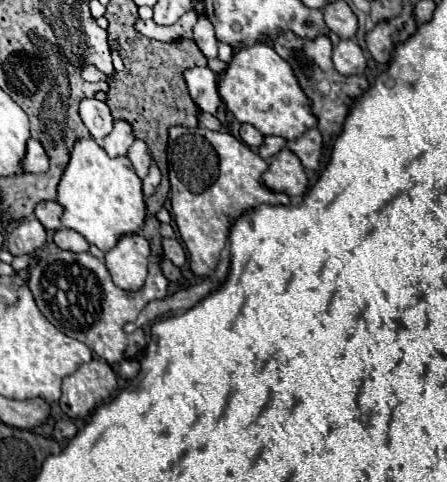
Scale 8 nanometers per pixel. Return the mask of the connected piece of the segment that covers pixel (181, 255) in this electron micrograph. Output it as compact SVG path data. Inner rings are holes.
M165 238L163 240L163 254L175 264L175 266L183 266L185 264L185 250L182 244L179 244L175 238Z

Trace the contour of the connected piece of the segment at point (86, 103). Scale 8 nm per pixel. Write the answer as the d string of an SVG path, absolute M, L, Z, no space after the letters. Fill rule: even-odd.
M87 98L79 104L79 114L81 114L83 124L87 126L87 130L97 142L101 142L113 128L113 116L105 102Z

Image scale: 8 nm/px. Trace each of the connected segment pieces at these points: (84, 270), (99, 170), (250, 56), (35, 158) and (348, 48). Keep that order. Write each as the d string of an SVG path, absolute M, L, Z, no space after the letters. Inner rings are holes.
M57 250L37 260L29 274L29 288L43 316L57 330L75 340L85 342L99 358L113 364L125 358L135 358L139 352L145 350L147 346L145 334L143 332L125 334L123 326L135 320L139 312L147 306L147 302L167 296L167 278L161 274L159 266L151 262L143 288L135 292L125 292L113 284L105 264L97 260L93 254Z
M79 138L71 150L71 160L57 190L57 204L63 206L61 224L77 230L103 252L111 250L119 236L139 232L145 218L145 198L141 180L135 176L129 158L109 158L93 138Z
M253 44L241 48L233 60L227 64L227 70L219 74L217 80L219 96L229 108L229 112L241 122L251 124L259 132L283 136L285 140L295 140L309 128L317 126L315 116L311 116L309 100L303 96L291 68L287 62L275 54L267 44Z
M37 140L27 142L25 158L21 160L21 168L25 174L41 174L47 172L47 154Z
M341 40L333 48L333 66L339 74L351 76L351 74L363 74L367 60L363 56L363 50L353 40Z

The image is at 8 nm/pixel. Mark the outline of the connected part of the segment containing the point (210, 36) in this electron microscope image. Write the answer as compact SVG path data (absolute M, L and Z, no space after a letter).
M203 14L199 16L195 28L193 28L193 40L197 42L199 50L207 58L217 58L217 38L215 38L215 28L209 22L209 18Z

